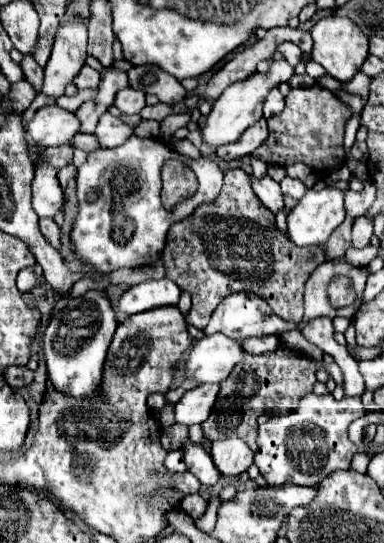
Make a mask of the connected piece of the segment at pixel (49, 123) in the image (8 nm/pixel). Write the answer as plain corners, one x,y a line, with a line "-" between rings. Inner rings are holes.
56,104
44,106
28,122
26,132
28,136
32,136
36,146
60,146
66,144
78,132
78,118
72,112
58,108

